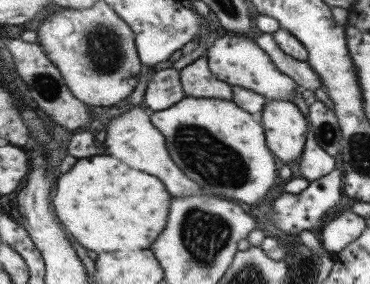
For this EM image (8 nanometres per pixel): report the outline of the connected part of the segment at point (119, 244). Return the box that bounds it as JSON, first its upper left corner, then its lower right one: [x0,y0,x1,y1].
[55,154,171,251]

